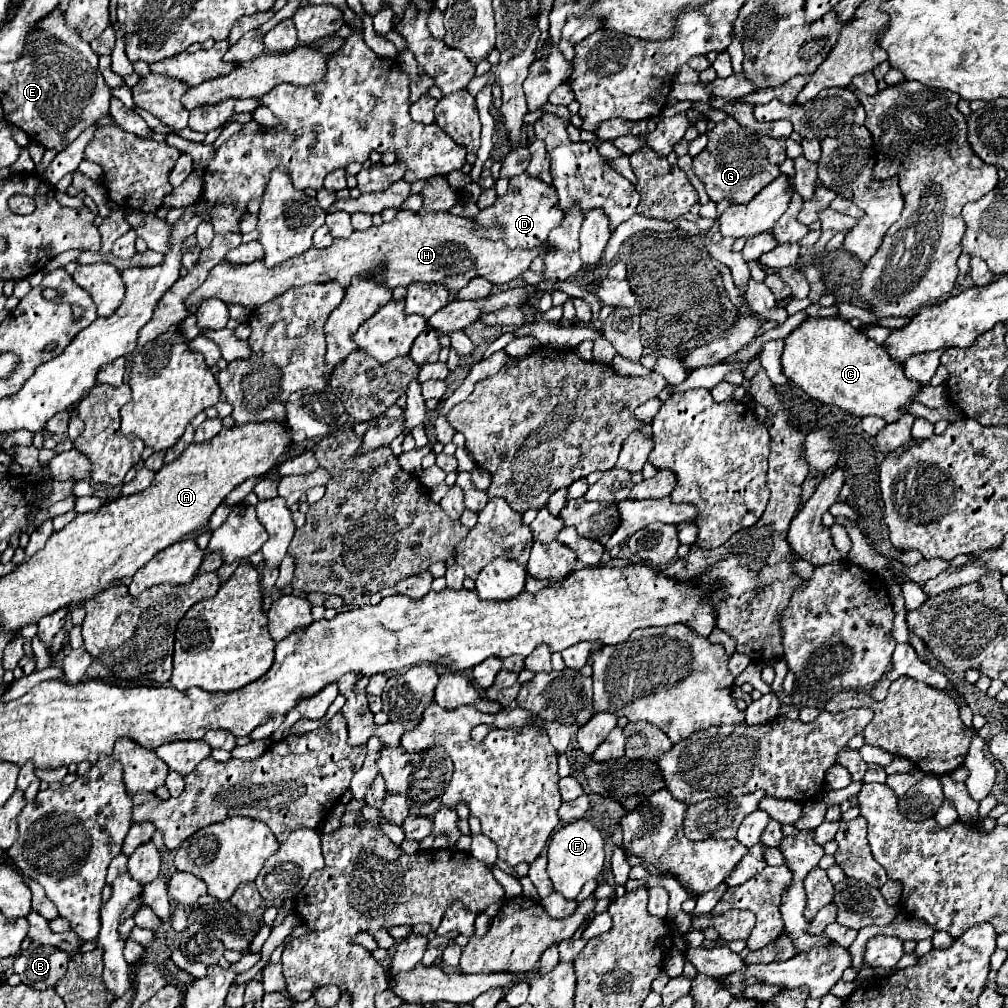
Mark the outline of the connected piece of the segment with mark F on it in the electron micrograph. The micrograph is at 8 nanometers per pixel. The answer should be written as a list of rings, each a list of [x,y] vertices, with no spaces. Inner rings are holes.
[[[577,819],[565,827],[561,827],[547,849],[547,873],[555,885],[555,891],[563,893],[567,899],[575,899],[585,881],[595,879],[603,869],[605,859],[605,841],[601,831],[587,819]]]

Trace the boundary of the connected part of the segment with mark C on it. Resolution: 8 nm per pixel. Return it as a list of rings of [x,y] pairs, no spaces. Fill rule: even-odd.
[[[807,317],[783,343],[783,375],[799,385],[811,399],[837,405],[857,417],[877,415],[885,419],[885,423],[895,423],[903,415],[899,407],[911,403],[921,387],[905,377],[903,367],[887,355],[883,345],[873,343],[873,339],[839,317]]]

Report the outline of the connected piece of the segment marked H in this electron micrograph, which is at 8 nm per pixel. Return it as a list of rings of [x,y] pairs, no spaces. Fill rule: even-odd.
[[[399,211],[395,215],[393,221],[383,223],[379,227],[371,227],[363,233],[355,233],[349,239],[335,239],[327,249],[317,249],[311,247],[307,253],[303,253],[301,257],[289,259],[277,267],[265,267],[263,261],[253,261],[247,265],[233,265],[227,259],[223,259],[207,277],[207,281],[187,297],[187,309],[199,307],[203,301],[217,297],[221,301],[225,301],[227,305],[235,305],[241,303],[247,309],[257,309],[263,303],[271,301],[277,295],[283,295],[287,289],[291,287],[301,287],[307,283],[325,283],[325,281],[337,281],[341,287],[347,287],[351,283],[351,277],[367,273],[367,271],[375,271],[375,267],[379,267],[381,263],[385,265],[385,269],[381,271],[381,279],[387,287],[395,289],[399,285],[411,285],[417,281],[431,281],[431,283],[443,283],[451,293],[457,293],[461,287],[465,287],[473,277],[487,277],[491,283],[495,285],[505,285],[513,279],[517,279],[523,271],[529,269],[531,261],[537,255],[543,255],[543,251],[547,251],[547,245],[543,247],[535,247],[535,251],[527,251],[527,249],[509,249],[503,241],[491,241],[485,237],[475,235],[475,223],[469,217],[459,217],[459,215],[451,215],[447,211],[437,211],[437,213],[425,213],[419,215],[415,211]]]

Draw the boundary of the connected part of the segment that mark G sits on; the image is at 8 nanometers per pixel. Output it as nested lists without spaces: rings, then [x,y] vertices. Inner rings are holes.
[[[731,115],[723,121],[719,121],[715,125],[715,129],[707,133],[707,137],[709,137],[709,143],[707,143],[705,151],[699,153],[697,157],[693,157],[693,171],[703,181],[711,201],[729,199],[731,203],[749,203],[765,185],[769,185],[781,173],[779,165],[787,159],[785,139],[773,139],[773,137],[765,137],[765,135],[755,135],[755,131],[743,131],[743,127],[739,127],[739,123],[735,119],[731,119]]]

